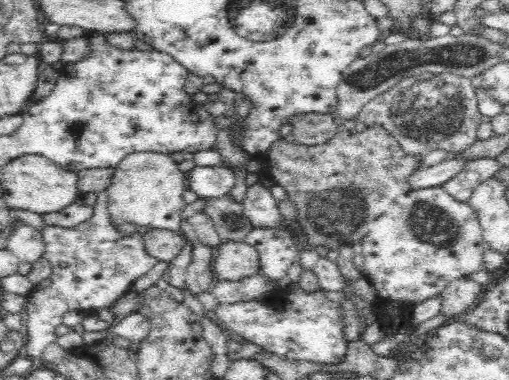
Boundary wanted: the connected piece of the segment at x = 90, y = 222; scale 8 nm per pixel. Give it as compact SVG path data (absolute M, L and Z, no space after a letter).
M98 193L98 203L94 207L92 217L86 221L74 225L74 227L58 227L47 225L42 231L42 239L45 245L44 259L50 263L52 272L49 277L50 285L42 288L34 288L28 293L24 308L28 313L28 322L24 325L24 350L23 354L39 363L43 357L44 349L50 343L56 342L56 329L62 325L65 313L77 311L83 314L95 314L100 309L109 309L127 293L133 290L134 281L146 275L152 267L158 265L158 259L152 257L145 248L142 235L133 234L122 236L113 226L107 210L107 193Z

